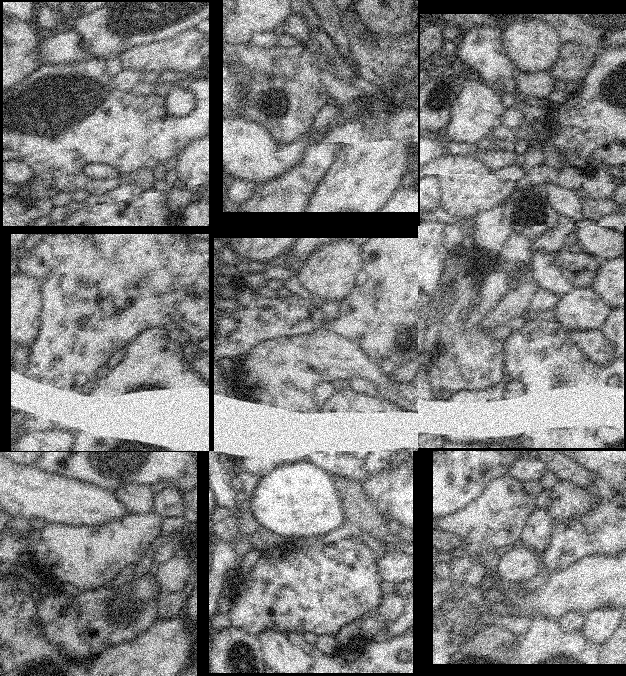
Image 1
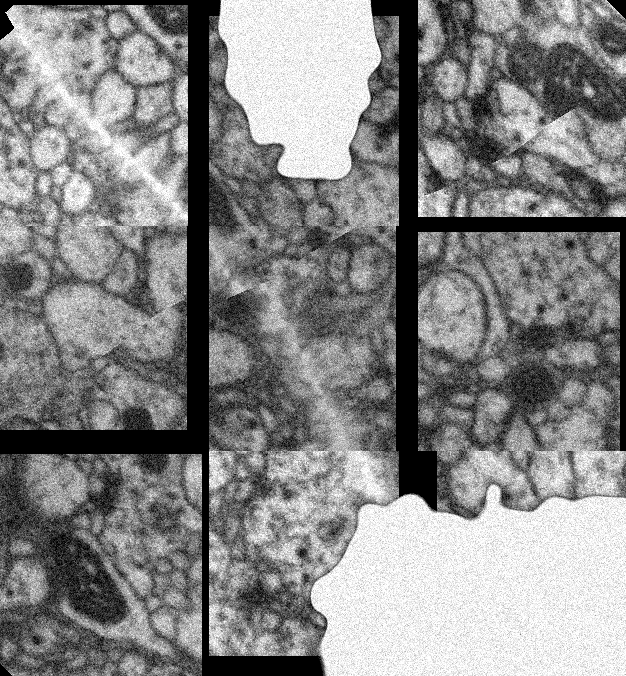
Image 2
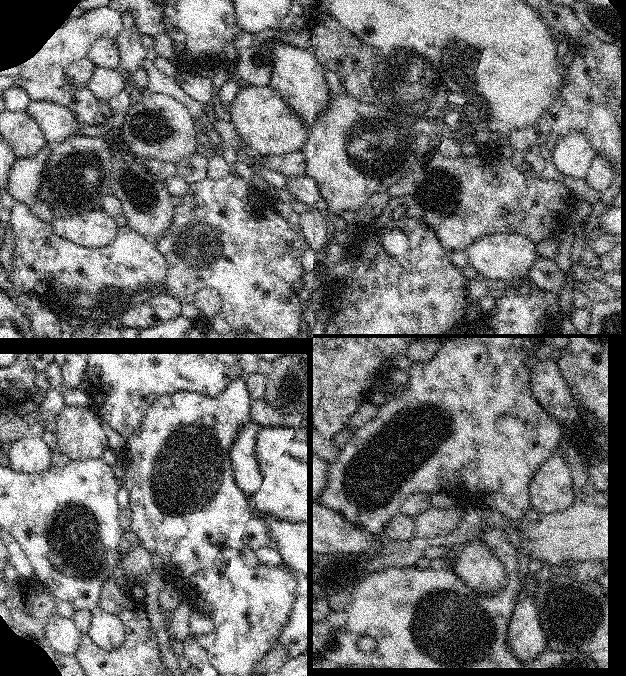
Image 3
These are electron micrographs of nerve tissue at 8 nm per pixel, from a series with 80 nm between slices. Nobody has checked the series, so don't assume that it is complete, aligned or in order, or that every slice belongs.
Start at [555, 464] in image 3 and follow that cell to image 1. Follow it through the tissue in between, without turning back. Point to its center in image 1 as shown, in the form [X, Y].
[23, 296]

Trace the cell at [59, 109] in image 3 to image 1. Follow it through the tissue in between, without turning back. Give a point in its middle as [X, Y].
[597, 237]

